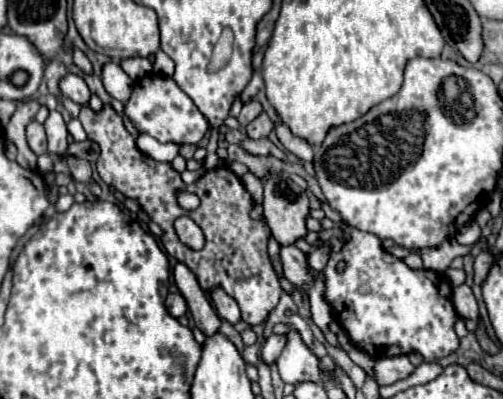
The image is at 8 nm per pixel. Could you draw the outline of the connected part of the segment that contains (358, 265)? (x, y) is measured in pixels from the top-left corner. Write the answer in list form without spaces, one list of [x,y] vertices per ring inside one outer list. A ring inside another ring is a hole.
[[[346,224],[344,228],[348,234],[344,238],[344,250],[332,252],[326,266],[326,300],[332,306],[334,320],[348,332],[352,344],[376,358],[420,352],[426,362],[434,362],[454,352],[460,342],[458,336],[454,334],[454,322],[458,320],[458,316],[450,300],[452,292],[446,276],[434,270],[410,270],[400,258],[388,254],[382,248],[378,236],[360,232]],[[340,262],[346,264],[342,272],[338,272],[336,268]]]

